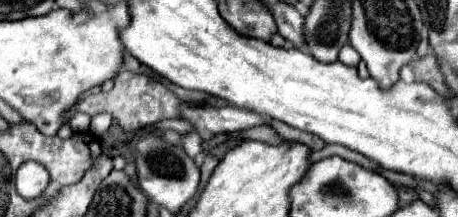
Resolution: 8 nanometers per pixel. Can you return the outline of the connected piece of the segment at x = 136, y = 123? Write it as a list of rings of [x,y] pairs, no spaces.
[[[120,72],[114,78],[114,88],[110,92],[98,92],[98,94],[90,94],[88,98],[76,102],[76,106],[72,110],[68,110],[66,118],[74,114],[74,110],[86,112],[88,116],[94,116],[98,112],[110,112],[120,126],[124,128],[124,132],[134,132],[138,128],[156,124],[160,120],[168,120],[168,118],[180,118],[180,100],[166,90],[160,82],[148,78],[148,76],[138,76],[132,72]]]

